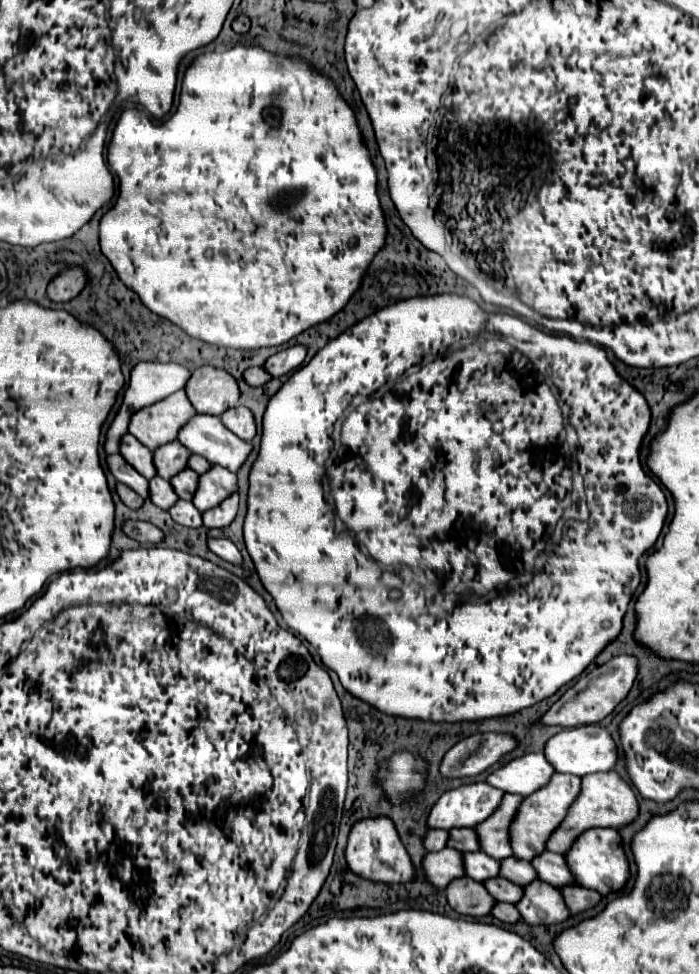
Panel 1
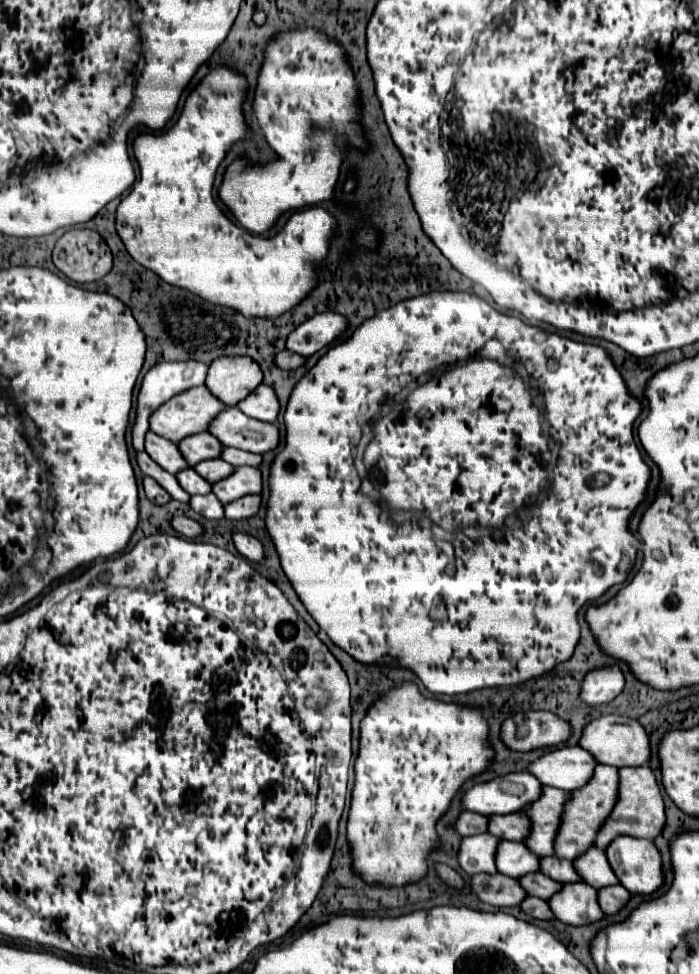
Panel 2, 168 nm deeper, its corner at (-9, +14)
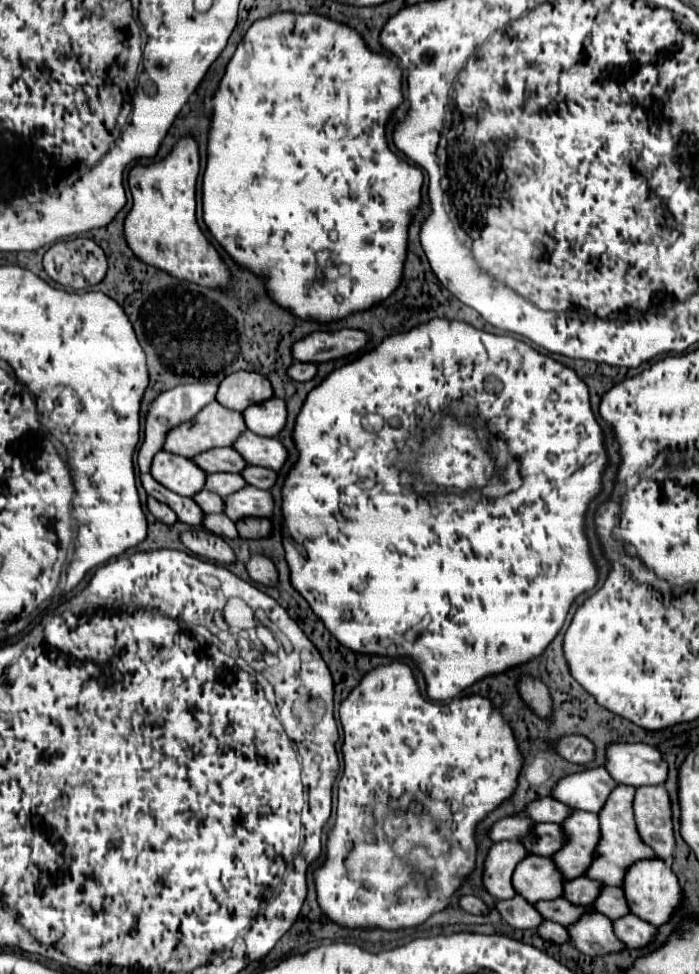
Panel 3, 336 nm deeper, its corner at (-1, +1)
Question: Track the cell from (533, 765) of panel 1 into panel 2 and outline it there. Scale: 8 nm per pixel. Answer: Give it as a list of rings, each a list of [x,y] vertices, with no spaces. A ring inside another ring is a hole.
[[[565,746],[541,756],[529,766],[529,772],[535,774],[545,786],[571,792],[579,790],[579,786],[591,778],[591,770],[595,770],[597,764],[595,756],[581,746]]]

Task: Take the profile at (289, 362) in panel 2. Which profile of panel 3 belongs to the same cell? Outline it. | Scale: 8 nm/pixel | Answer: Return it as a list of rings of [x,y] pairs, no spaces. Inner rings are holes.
[[[295,361],[289,369],[287,369],[287,375],[291,377],[291,379],[295,379],[295,381],[309,381],[309,379],[313,379],[315,377],[315,373],[317,373],[317,365],[313,363],[299,363],[299,361]]]

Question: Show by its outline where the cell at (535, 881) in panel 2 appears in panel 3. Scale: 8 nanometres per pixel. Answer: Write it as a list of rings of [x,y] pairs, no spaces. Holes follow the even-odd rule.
[[[563,897],[551,899],[551,901],[539,901],[535,903],[535,909],[543,915],[543,919],[551,919],[559,925],[567,925],[575,921],[575,915],[579,915],[579,911],[583,911],[583,907],[575,907],[573,903],[569,903]]]

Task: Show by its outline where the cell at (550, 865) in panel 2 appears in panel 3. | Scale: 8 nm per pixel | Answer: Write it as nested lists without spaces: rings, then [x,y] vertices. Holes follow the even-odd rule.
[[[577,877],[577,879],[569,879],[563,883],[563,897],[575,905],[591,905],[595,895],[599,893],[601,881],[593,881],[587,877]]]

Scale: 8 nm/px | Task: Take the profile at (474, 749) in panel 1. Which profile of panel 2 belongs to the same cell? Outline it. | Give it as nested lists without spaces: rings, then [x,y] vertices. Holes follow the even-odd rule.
[[[519,712],[503,724],[501,738],[511,750],[559,746],[571,736],[571,726],[551,712]]]

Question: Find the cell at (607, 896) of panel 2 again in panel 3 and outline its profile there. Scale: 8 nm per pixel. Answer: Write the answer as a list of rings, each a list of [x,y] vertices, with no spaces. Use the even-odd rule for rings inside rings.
[[[627,913],[619,919],[613,919],[613,931],[619,941],[623,941],[627,947],[643,947],[653,939],[655,927],[643,919],[639,919],[633,913]]]

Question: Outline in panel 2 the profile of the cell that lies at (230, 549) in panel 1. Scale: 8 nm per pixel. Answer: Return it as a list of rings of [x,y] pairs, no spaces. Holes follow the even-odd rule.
[[[237,532],[237,534],[233,534],[233,542],[235,542],[239,554],[243,554],[249,562],[263,562],[265,552],[263,552],[263,544],[257,538]]]

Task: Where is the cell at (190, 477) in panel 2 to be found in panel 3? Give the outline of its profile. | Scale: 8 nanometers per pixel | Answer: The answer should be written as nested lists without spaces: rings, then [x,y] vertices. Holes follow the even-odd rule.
[[[207,489],[195,493],[195,497],[191,497],[205,513],[221,513],[223,511],[223,499]]]

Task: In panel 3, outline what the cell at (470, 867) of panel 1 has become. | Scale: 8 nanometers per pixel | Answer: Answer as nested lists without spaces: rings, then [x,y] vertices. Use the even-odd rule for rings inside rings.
[[[527,855],[513,871],[513,889],[529,903],[563,895],[563,875],[549,857]]]

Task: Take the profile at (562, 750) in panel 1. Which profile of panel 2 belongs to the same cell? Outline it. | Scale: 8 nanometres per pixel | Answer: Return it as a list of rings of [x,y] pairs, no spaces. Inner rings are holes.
[[[603,716],[587,724],[581,738],[581,746],[589,750],[601,764],[611,764],[617,768],[643,766],[649,764],[651,760],[651,742],[645,728],[637,720],[623,718],[623,716]]]

